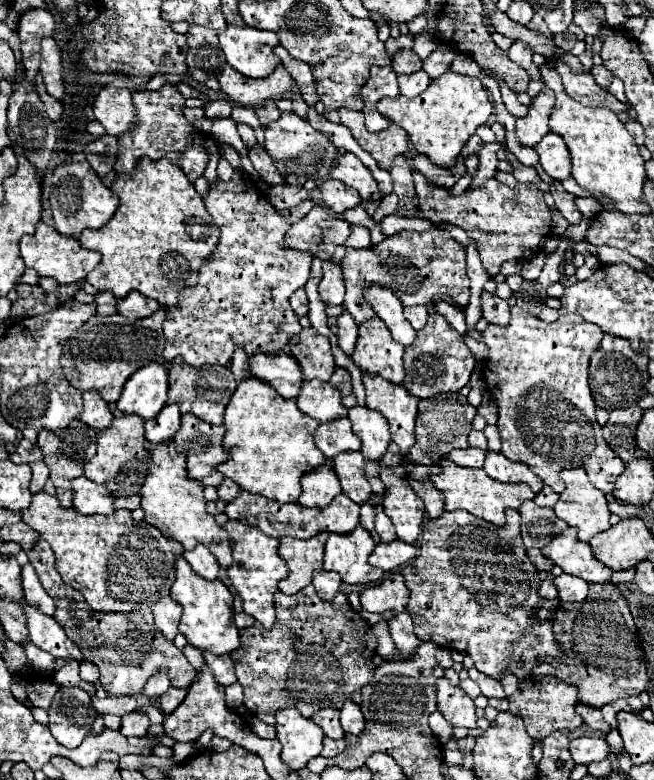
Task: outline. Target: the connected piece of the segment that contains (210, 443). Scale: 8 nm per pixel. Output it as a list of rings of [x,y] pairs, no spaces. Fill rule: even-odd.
[[[182,414],[182,424],[172,438],[176,450],[186,456],[188,478],[202,482],[204,486],[220,486],[224,480],[216,470],[218,464],[226,460],[226,450],[222,448],[226,428],[208,424],[192,414]]]

